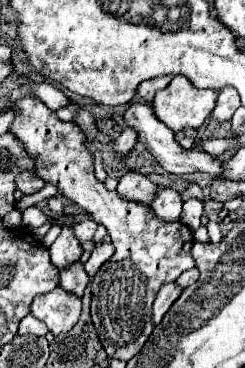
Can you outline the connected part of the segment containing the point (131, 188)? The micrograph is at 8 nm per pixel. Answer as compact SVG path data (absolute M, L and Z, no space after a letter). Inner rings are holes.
M129 171L118 180L116 191L123 193L125 199L139 201L139 203L151 203L151 197L158 189L147 176L137 171Z

